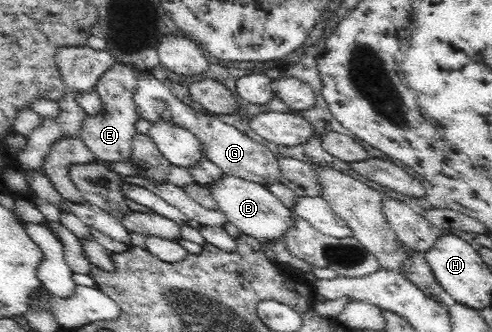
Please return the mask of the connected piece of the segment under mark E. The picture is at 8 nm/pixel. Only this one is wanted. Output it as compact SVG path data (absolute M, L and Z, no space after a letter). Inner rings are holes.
M114 64L111 69L100 75L92 89L102 103L102 111L98 114L86 115L77 137L84 142L96 160L104 162L126 161L131 155L130 137L136 134L135 121L138 121L136 105L133 101L137 85L136 73L126 65Z

